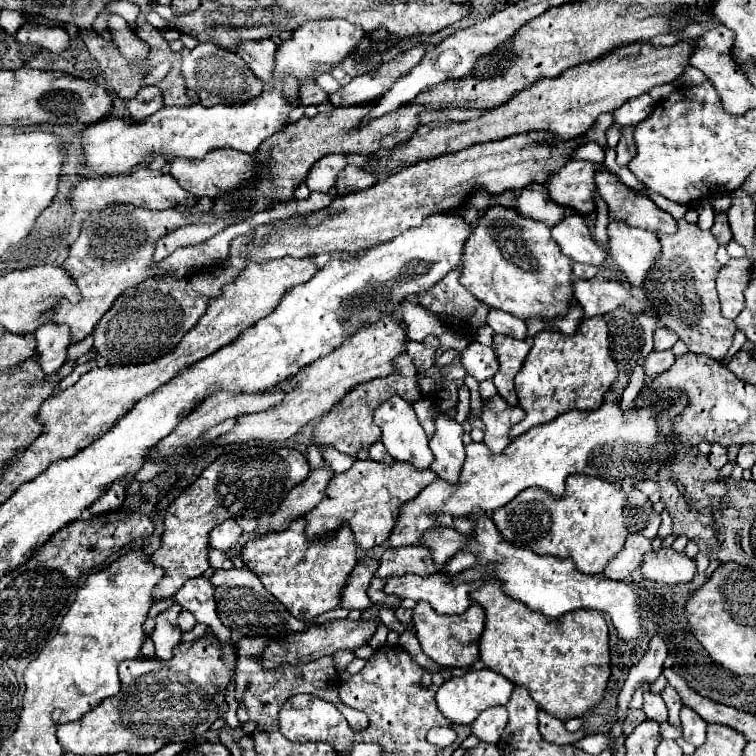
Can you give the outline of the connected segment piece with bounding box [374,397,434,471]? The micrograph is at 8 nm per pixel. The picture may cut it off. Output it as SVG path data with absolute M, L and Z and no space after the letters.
M392 397L388 401L388 405L380 405L374 411L374 423L382 429L382 443L386 447L386 451L396 459L396 461L404 461L414 465L416 469L428 469L430 463L434 461L434 455L428 447L428 437L424 433L424 429L420 427L416 413L412 409L412 403L404 401L402 397Z

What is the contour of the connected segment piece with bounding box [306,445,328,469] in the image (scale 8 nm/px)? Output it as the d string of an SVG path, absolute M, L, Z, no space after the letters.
M312 445L310 449L308 449L308 453L306 453L306 459L308 459L308 463L312 465L312 469L320 469L320 467L328 467L328 461L326 459L322 459L322 455L320 455L320 451Z

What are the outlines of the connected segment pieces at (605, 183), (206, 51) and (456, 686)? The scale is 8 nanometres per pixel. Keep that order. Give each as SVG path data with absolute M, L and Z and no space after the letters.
M598 173L596 183L602 199L610 209L608 217L612 221L624 221L626 225L648 229L652 233L672 235L676 231L676 221L670 213L658 209L648 197L630 191L614 173Z
M200 43L182 57L182 75L188 89L194 89L206 107L212 107L216 103L244 103L250 97L260 95L264 89L264 81L258 79L236 53L228 53L226 49L220 49L212 43Z
M480 669L480 671L468 671L464 675L458 677L450 677L446 679L440 689L436 691L436 703L438 709L452 721L452 723L460 723L460 725L470 725L484 709L488 707L496 707L496 705L506 705L510 701L510 693L512 693L514 685L504 679L502 675L490 671L490 669Z

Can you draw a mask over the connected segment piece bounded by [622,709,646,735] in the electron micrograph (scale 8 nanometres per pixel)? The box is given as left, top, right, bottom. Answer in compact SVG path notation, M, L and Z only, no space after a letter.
M630 709L628 711L628 717L626 717L626 721L624 721L624 735L630 735L632 731L634 731L634 727L636 725L640 725L642 721L646 719L646 715L640 711L640 709Z

